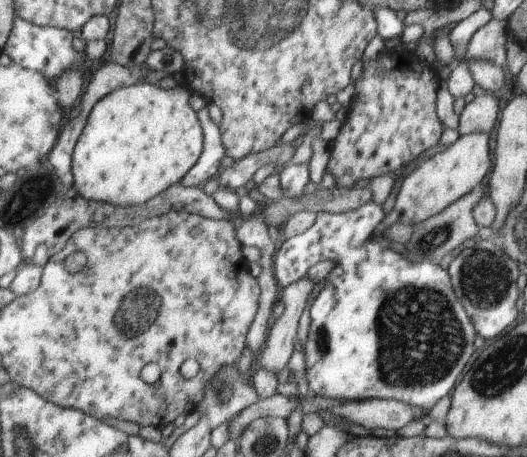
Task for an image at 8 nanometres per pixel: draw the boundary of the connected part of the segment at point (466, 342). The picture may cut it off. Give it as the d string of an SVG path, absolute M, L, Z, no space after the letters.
M373 201L359 206L357 209L348 212L333 211L319 212L314 225L305 233L296 235L292 238L286 238L284 244L276 253L274 259L274 274L279 282L279 287L284 289L304 278L308 269L320 261L334 261L334 269L326 277L326 284L322 287L319 296L312 301L312 321L310 321L310 330L308 339L304 345L304 354L306 354L306 381L308 382L310 394L320 395L330 400L358 401L361 400L395 400L403 402L408 406L419 408L420 410L432 410L438 401L446 396L451 396L455 386L460 382L462 371L466 363L470 361L474 353L474 337L477 336L474 331L474 325L468 318L467 312L463 309L462 303L456 296L451 283L450 275L444 265L434 264L429 260L412 262L403 254L392 249L392 241L383 233L373 233L387 216L384 213L383 205L376 205Z

